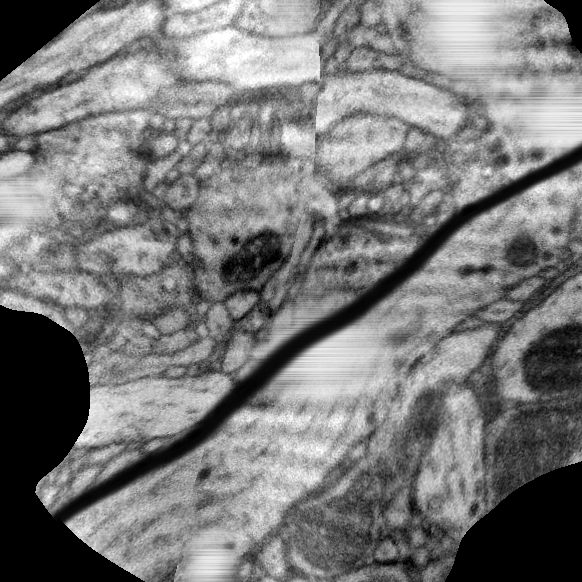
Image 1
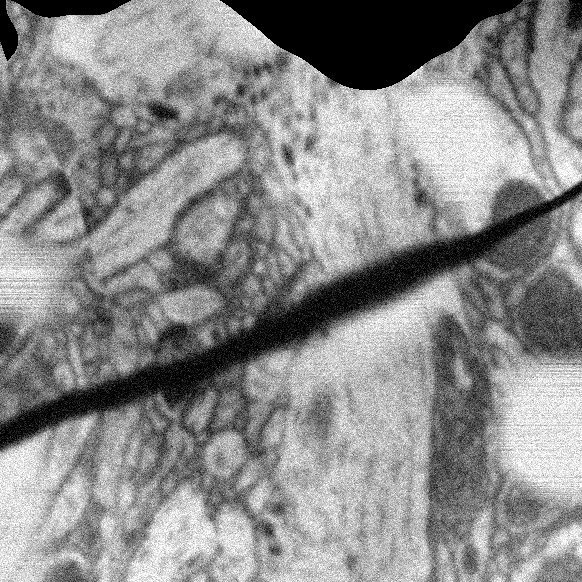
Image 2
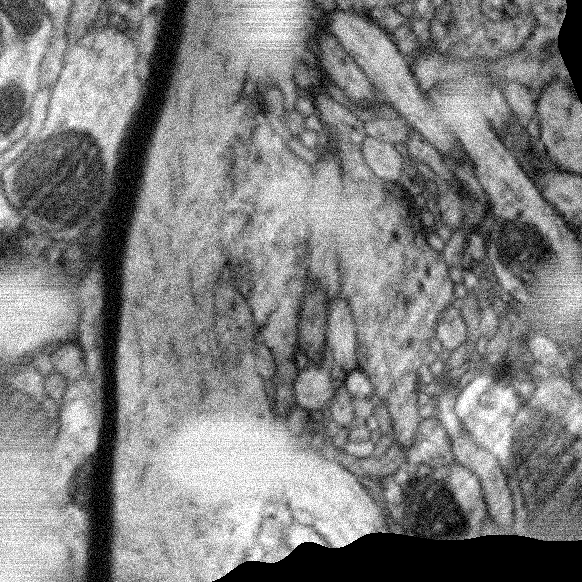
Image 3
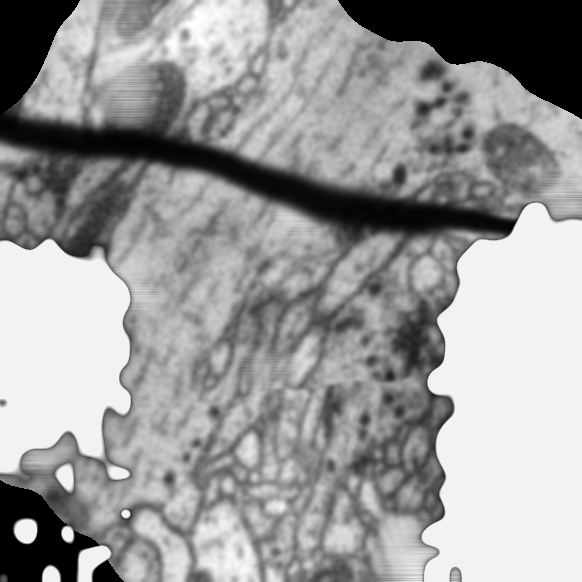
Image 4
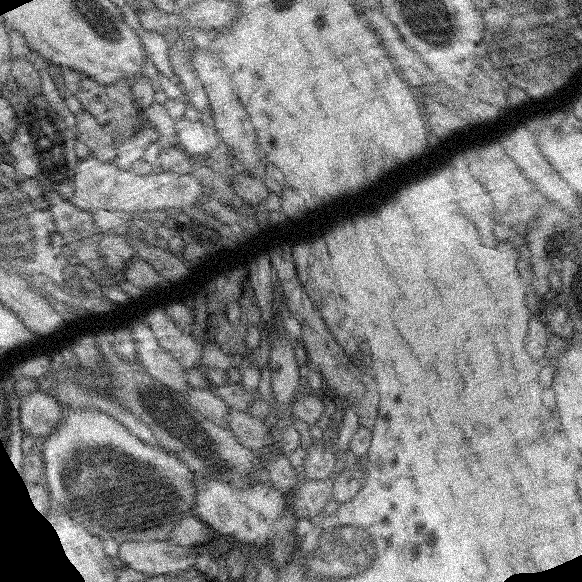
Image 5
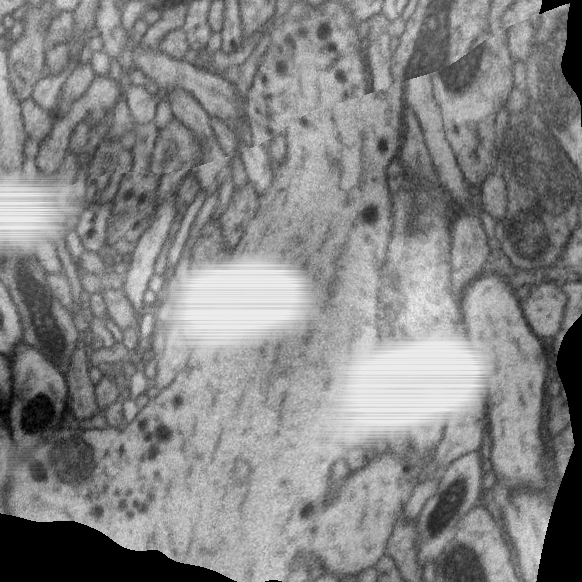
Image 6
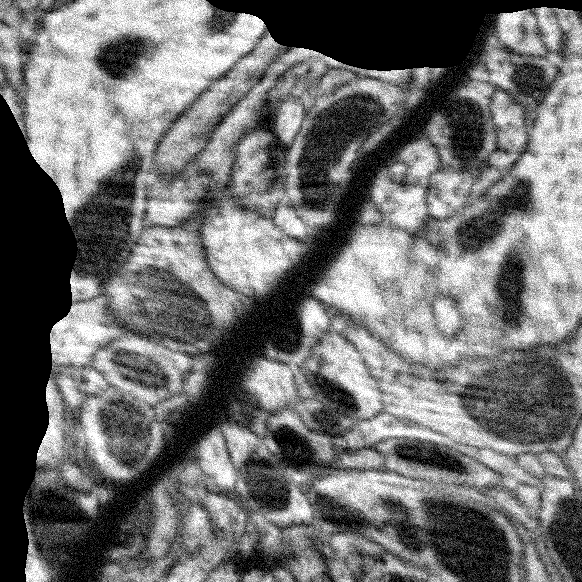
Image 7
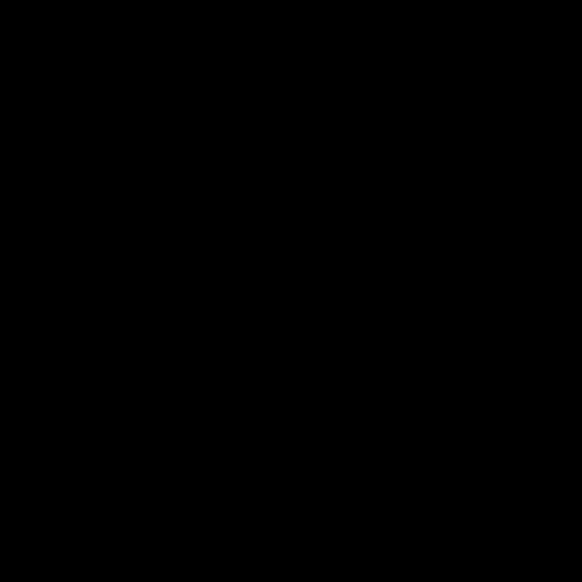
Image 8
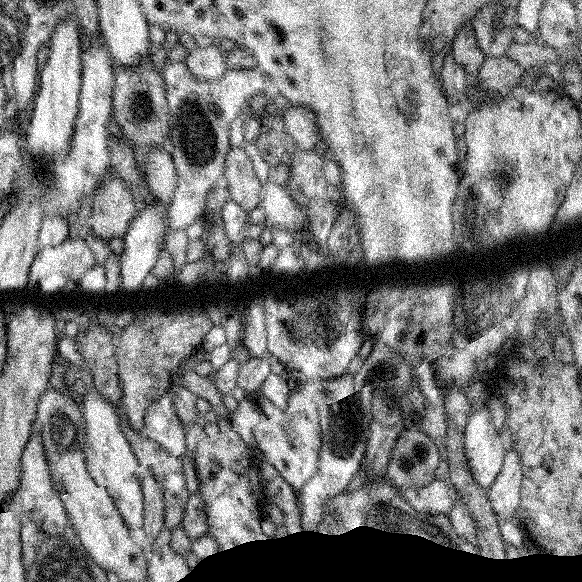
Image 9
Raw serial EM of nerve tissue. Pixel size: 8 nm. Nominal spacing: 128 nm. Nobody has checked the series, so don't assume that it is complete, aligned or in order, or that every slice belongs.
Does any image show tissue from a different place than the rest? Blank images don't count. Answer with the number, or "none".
7

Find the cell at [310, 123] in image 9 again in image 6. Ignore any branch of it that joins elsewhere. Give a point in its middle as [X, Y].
[174, 352]

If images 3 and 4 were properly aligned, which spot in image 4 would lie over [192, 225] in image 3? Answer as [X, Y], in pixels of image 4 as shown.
[255, 219]

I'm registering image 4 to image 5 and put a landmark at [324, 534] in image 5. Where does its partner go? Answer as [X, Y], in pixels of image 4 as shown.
[501, 175]

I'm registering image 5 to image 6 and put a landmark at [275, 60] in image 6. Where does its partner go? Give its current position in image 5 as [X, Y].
[272, 100]

